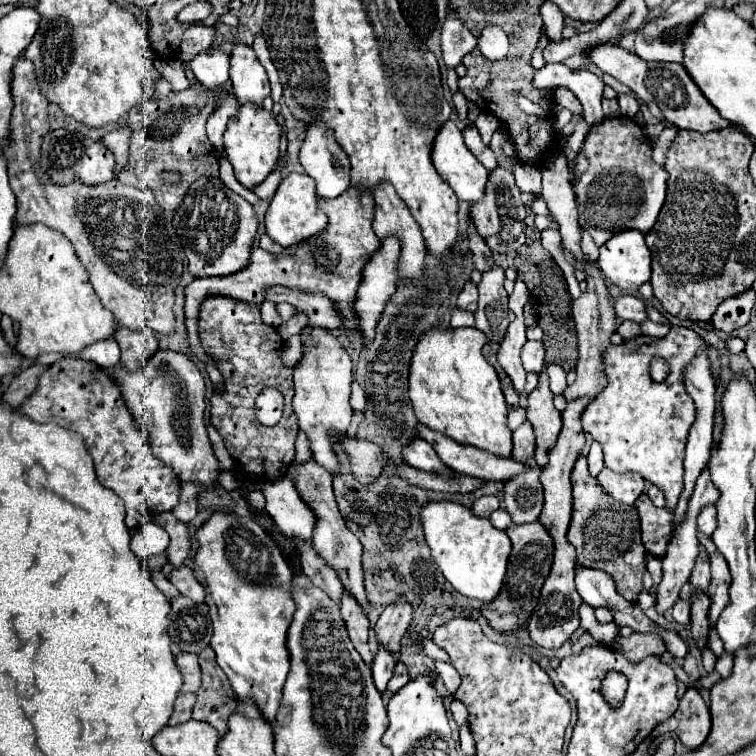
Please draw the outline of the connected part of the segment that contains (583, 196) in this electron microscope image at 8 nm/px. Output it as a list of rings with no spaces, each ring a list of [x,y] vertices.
[[[623,117],[605,119],[603,123],[591,127],[579,155],[575,157],[575,165],[569,167],[569,175],[579,207],[579,225],[593,237],[597,245],[603,245],[607,239],[627,229],[637,229],[645,235],[655,225],[657,215],[663,207],[669,177],[667,171],[653,161],[653,149],[643,135],[643,129],[635,121]]]

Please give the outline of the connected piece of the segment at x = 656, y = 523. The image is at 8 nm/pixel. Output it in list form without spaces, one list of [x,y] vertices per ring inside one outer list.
[[[645,493],[639,495],[635,507],[641,517],[641,539],[645,551],[653,557],[665,557],[665,549],[673,533],[673,513],[669,509],[655,507]]]

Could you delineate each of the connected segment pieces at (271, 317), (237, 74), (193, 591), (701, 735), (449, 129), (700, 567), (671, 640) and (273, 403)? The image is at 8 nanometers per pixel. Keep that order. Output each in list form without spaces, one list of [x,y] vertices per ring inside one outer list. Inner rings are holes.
[[[263,301],[260,312],[262,321],[269,326],[277,328],[283,322],[276,310],[276,303]]]
[[[235,41],[229,59],[231,59],[229,77],[237,101],[261,105],[263,99],[271,93],[271,87],[269,87],[267,73],[259,63],[255,51],[247,43]]]
[[[185,565],[175,567],[169,575],[169,581],[179,589],[181,595],[185,595],[189,599],[193,599],[197,603],[201,603],[205,599],[205,589],[201,583],[197,583],[191,567],[185,567]]]
[[[689,687],[685,691],[679,709],[663,725],[667,731],[675,733],[681,739],[681,743],[689,749],[697,749],[707,739],[711,729],[711,715],[709,707],[705,705],[695,687]]]
[[[447,121],[437,131],[437,137],[433,139],[433,145],[431,145],[431,161],[433,161],[433,167],[437,169],[437,173],[453,187],[453,191],[457,193],[459,199],[473,203],[473,201],[481,199],[481,195],[485,195],[483,191],[485,191],[485,183],[487,183],[487,169],[465,147],[463,135],[453,121]]]
[[[701,551],[695,559],[695,567],[693,567],[689,583],[691,583],[693,589],[707,591],[709,579],[711,579],[711,575],[709,575],[709,555],[707,555],[707,551]]]
[[[657,629],[657,633],[661,635],[661,639],[667,645],[667,651],[671,651],[671,655],[675,657],[685,657],[687,655],[687,645],[683,643],[683,639],[675,633],[675,631],[665,631],[665,629]]]
[[[273,387],[263,389],[255,399],[255,415],[261,425],[277,425],[283,415],[283,393]]]

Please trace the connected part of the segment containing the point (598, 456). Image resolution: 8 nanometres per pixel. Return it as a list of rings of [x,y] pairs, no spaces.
[[[593,441],[593,445],[591,445],[589,455],[587,455],[587,461],[589,461],[589,473],[593,477],[597,477],[597,473],[605,467],[603,465],[603,451],[601,451],[601,445],[597,441]]]

